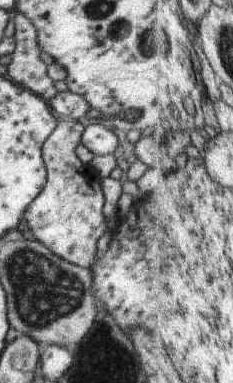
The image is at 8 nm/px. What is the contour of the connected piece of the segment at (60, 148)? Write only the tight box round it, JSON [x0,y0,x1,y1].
[23,118,107,268]

